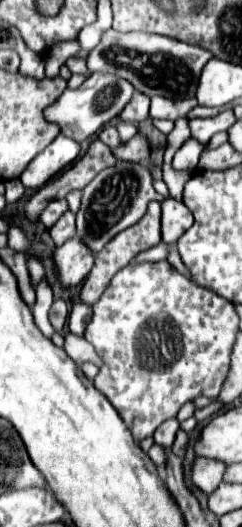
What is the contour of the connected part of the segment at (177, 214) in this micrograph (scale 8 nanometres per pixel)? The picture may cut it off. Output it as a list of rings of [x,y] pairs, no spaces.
[[[166,198],[162,202],[162,242],[174,244],[190,226],[192,226],[190,210],[182,202]]]

